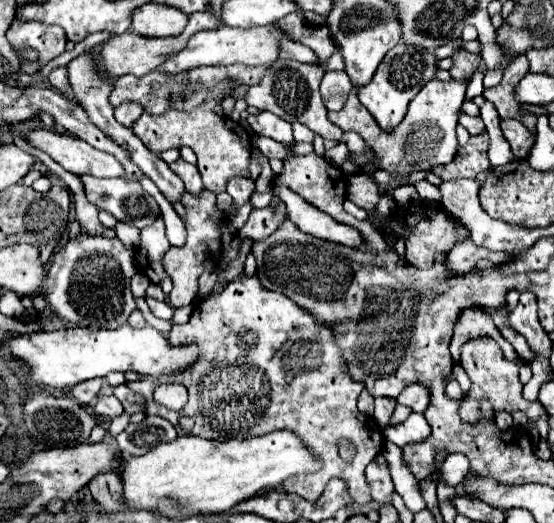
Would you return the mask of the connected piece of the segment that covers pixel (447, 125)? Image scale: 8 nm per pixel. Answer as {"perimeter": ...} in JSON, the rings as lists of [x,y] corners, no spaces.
{"perimeter":[[[429,80],[421,92],[411,100],[409,110],[403,118],[403,124],[399,124],[391,134],[385,134],[379,130],[379,124],[375,124],[375,118],[369,114],[369,110],[359,102],[357,94],[351,92],[347,98],[345,106],[339,112],[329,112],[329,120],[337,124],[341,130],[351,130],[357,132],[367,148],[371,148],[379,162],[377,168],[395,172],[395,174],[409,174],[413,170],[419,170],[419,164],[427,158],[443,158],[447,162],[453,160],[457,152],[457,138],[455,138],[455,124],[457,124],[457,114],[461,110],[461,104],[465,100],[465,90],[467,90],[469,80]]]}

